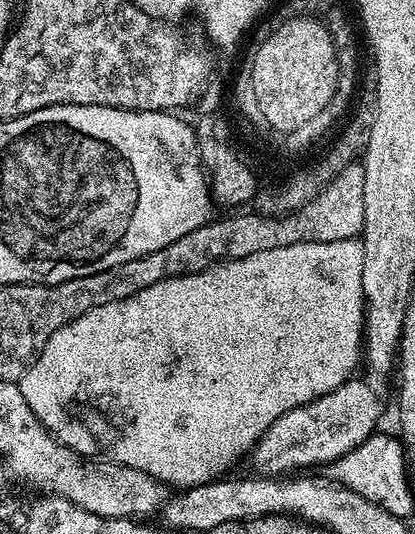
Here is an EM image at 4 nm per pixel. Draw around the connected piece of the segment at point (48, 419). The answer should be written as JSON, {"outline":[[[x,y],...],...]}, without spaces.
{"outline":[[[339,239],[338,241],[312,241],[311,243],[295,243],[287,247],[271,247],[271,251],[255,251],[253,255],[243,255],[239,259],[229,259],[228,261],[218,261],[216,265],[209,266],[202,273],[184,273],[178,277],[165,277],[157,283],[151,283],[151,287],[143,287],[137,293],[130,297],[124,297],[118,301],[103,303],[59,327],[55,335],[47,339],[47,343],[41,347],[40,353],[33,358],[33,364],[29,366],[28,371],[22,375],[19,382],[23,391],[23,399],[27,399],[27,407],[35,411],[39,423],[46,431],[52,435],[59,443],[71,447],[76,453],[82,453],[84,457],[90,459],[100,459],[103,461],[112,461],[115,465],[122,465],[128,469],[141,471],[151,475],[157,481],[170,487],[176,487],[178,490],[190,489],[196,485],[206,485],[209,481],[216,481],[224,478],[225,473],[241,456],[248,454],[257,444],[257,441],[266,433],[273,423],[285,413],[292,409],[303,408],[305,405],[318,401],[323,395],[327,395],[340,388],[346,381],[354,376],[353,373],[363,361],[363,338],[365,336],[365,292],[363,291],[363,247],[361,241],[357,239]]]}

